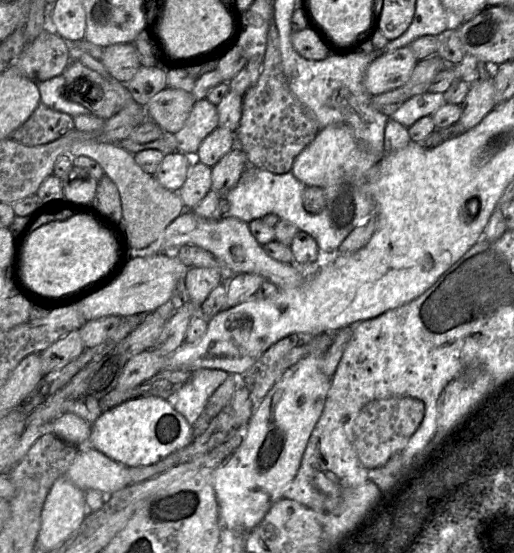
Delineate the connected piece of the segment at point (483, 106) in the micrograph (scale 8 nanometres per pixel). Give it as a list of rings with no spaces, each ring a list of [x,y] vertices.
[[[492,78],[480,79],[470,83],[469,91],[461,104],[462,113],[457,123],[466,131],[479,125],[497,106]]]

